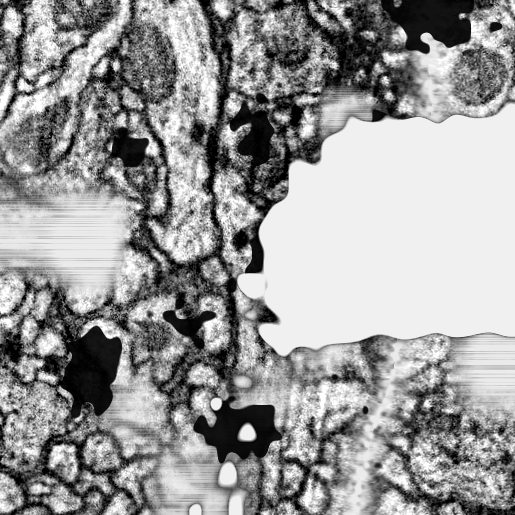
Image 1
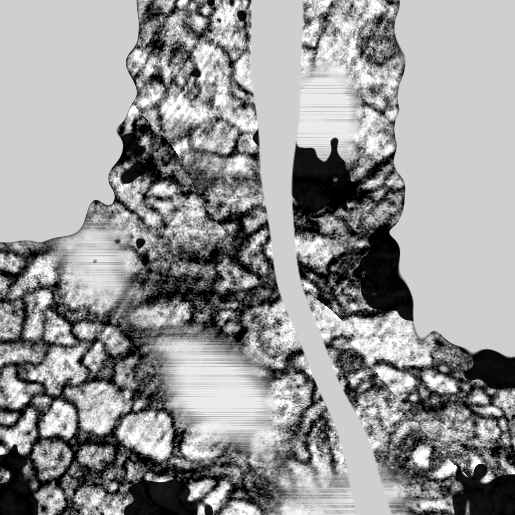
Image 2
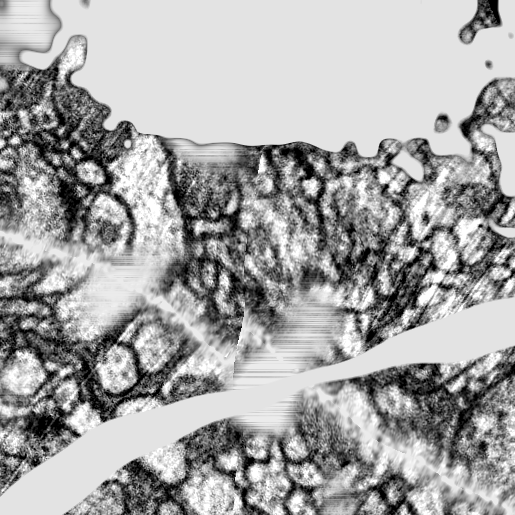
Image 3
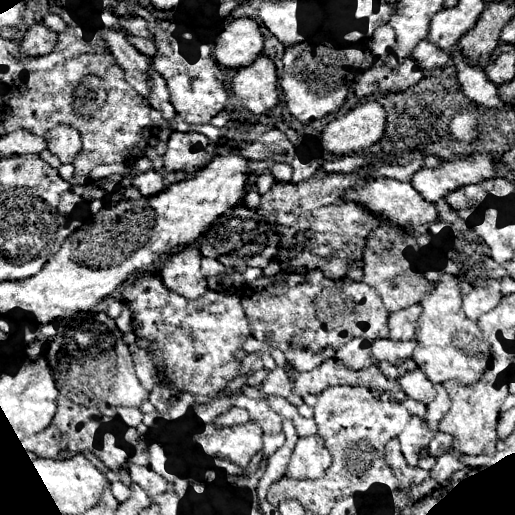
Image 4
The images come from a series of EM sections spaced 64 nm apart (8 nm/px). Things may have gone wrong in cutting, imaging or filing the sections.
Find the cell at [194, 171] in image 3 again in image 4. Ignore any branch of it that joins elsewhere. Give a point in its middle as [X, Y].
[240, 238]

